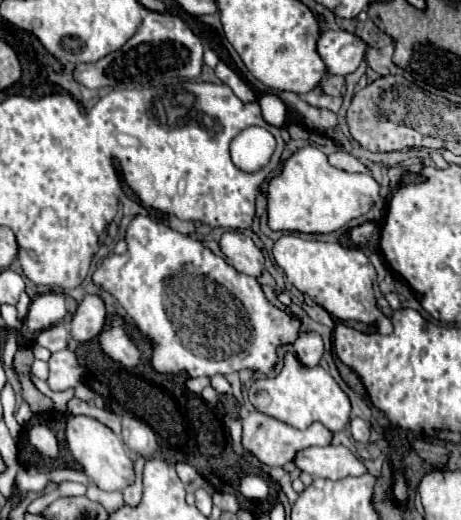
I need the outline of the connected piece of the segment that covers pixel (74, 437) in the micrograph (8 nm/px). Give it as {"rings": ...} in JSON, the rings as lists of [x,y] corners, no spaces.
{"rings":[[[77,414],[67,418],[67,444],[71,448],[73,458],[83,466],[87,476],[101,488],[101,490],[123,490],[127,484],[133,482],[133,460],[131,454],[123,448],[121,438],[113,434],[111,428],[101,424],[99,420]]]}

